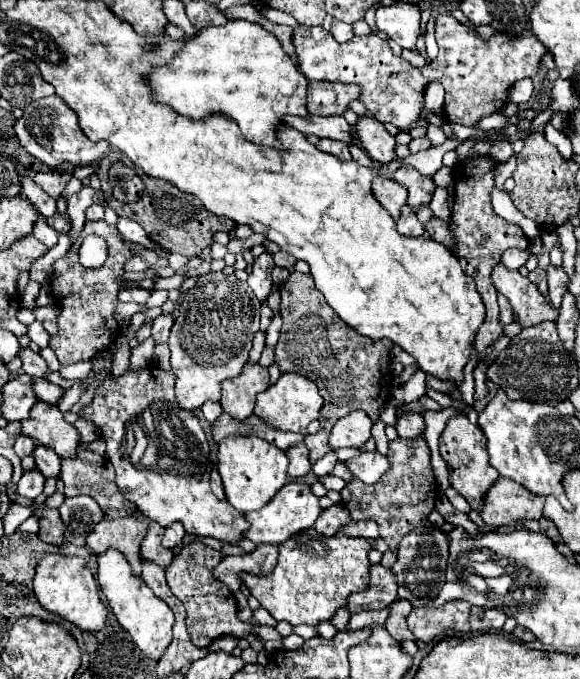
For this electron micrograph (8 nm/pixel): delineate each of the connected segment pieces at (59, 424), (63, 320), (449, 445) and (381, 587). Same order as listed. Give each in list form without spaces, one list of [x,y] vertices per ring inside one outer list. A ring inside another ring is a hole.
[[[37,401],[29,419],[21,421],[23,435],[35,439],[39,445],[51,447],[59,457],[73,457],[79,447],[77,429],[63,419],[63,413],[45,401]]]
[[[105,219],[87,221],[85,229],[81,231],[79,239],[75,239],[75,243],[67,251],[67,255],[53,263],[53,273],[51,273],[49,285],[51,285],[55,301],[61,305],[61,313],[57,317],[59,331],[55,335],[51,335],[49,347],[55,351],[61,365],[71,365],[77,361],[89,361],[99,351],[107,351],[113,345],[113,337],[119,335],[119,323],[115,321],[115,309],[119,305],[117,295],[123,289],[121,275],[125,273],[125,263],[133,255],[131,251],[133,251],[131,243],[121,239],[115,225],[109,225]],[[89,233],[101,235],[109,243],[109,259],[97,271],[85,269],[77,257],[79,245],[81,245],[83,237]]]
[[[457,413],[449,419],[447,429],[441,433],[439,451],[441,451],[441,457],[447,461],[447,465],[451,469],[451,487],[455,487],[469,501],[469,505],[475,511],[479,511],[483,495],[487,493],[487,489],[499,477],[499,473],[489,465],[485,433],[481,431],[481,427],[469,423],[469,419],[463,413]]]
[[[371,565],[369,575],[369,587],[365,591],[349,595],[349,601],[345,605],[349,613],[385,609],[393,599],[397,599],[397,583],[395,575],[391,575],[391,569],[385,569],[383,565]]]

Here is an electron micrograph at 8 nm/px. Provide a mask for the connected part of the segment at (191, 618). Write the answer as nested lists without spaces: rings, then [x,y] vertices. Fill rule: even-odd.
[[[195,541],[195,543],[185,545],[173,557],[173,563],[165,571],[169,589],[173,591],[175,597],[181,599],[181,603],[187,609],[187,631],[195,647],[209,647],[213,639],[223,637],[223,635],[247,637],[255,631],[251,623],[243,623],[237,619],[237,603],[235,603],[233,593],[211,575],[211,571],[219,565],[221,557],[223,557],[221,551]]]

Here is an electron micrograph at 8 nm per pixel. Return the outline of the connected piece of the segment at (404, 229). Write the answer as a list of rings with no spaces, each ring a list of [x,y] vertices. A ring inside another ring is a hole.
[[[403,205],[401,209],[401,217],[397,219],[397,231],[411,237],[421,237],[425,233],[423,225],[419,223],[419,219],[415,217],[415,211],[409,205]]]

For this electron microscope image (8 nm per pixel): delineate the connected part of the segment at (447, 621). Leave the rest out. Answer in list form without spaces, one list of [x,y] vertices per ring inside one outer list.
[[[447,601],[441,607],[417,607],[409,613],[407,625],[417,641],[429,643],[437,635],[447,631],[469,631],[469,609],[467,601]]]

